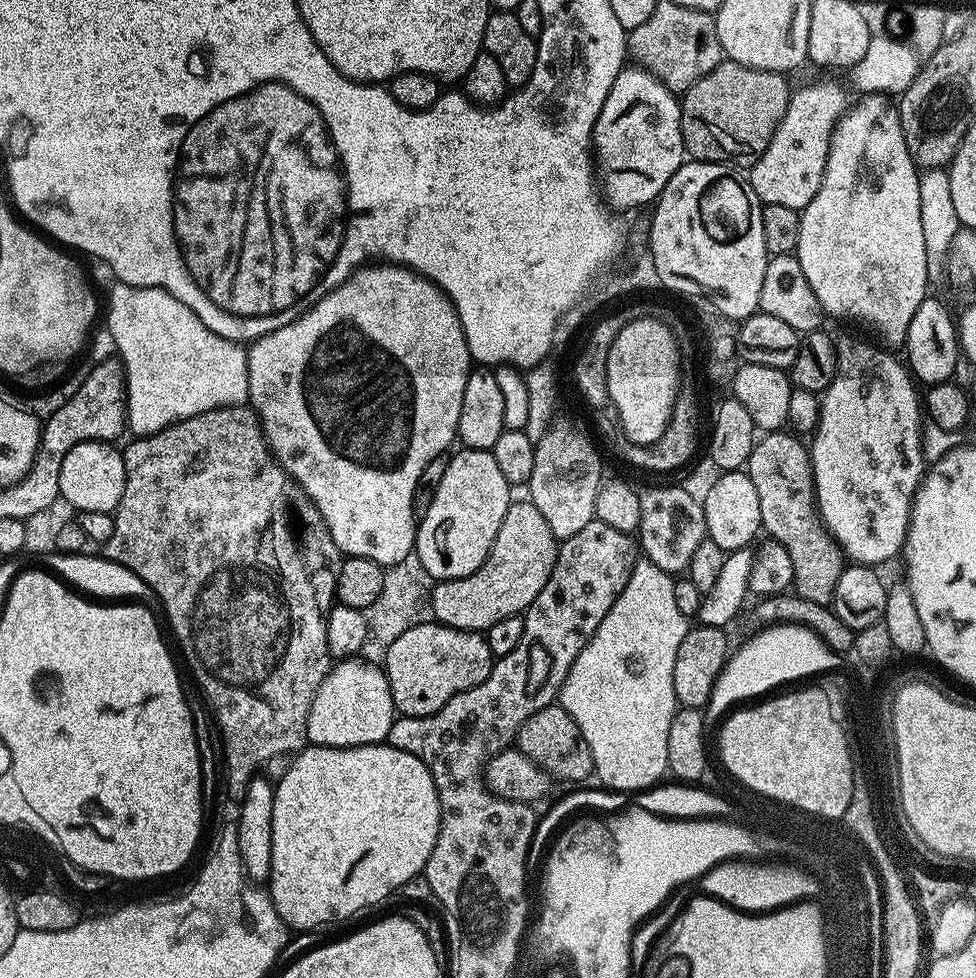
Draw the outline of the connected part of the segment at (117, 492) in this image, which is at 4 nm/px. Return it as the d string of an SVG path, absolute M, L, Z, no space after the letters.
M87 440L62 458L62 470L58 474L60 500L81 512L115 513L126 486L124 454L119 447L102 440Z

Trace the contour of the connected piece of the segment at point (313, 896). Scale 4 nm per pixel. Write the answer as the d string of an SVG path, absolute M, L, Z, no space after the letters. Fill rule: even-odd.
M367 744L353 748L321 748L309 746L291 757L288 769L274 784L274 810L272 811L272 829L274 830L274 846L272 847L272 874L266 888L272 898L272 905L280 920L292 930L308 932L311 928L320 928L323 924L332 924L335 920L348 920L355 912L363 908L372 908L380 904L388 895L399 893L400 888L410 878L423 873L426 862L430 858L430 850L434 850L438 830L440 829L440 799L434 786L434 778L428 767L414 754L406 750L398 750L391 744Z

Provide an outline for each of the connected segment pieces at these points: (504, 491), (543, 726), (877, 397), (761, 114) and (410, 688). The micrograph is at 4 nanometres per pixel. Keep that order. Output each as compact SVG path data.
M466 447L459 451L448 456L446 474L434 490L434 502L416 525L414 552L436 582L466 578L486 562L490 546L498 538L498 526L502 526L502 518L506 518L506 510L514 500L492 451Z
M554 702L538 710L538 714L530 714L530 718L526 718L526 722L520 727L515 747L526 754L526 758L533 760L543 772L547 772L553 781L584 780L593 775L590 746L582 738L578 722L574 722L574 718L570 718L570 714L566 714L559 703Z
M844 336L835 341L836 348L836 376L830 386L820 396L820 421L816 431L810 437L810 459L812 461L812 486L816 499L816 511L828 535L843 549L849 561L881 566L887 560L892 560L901 555L904 540L908 537L908 522L912 519L912 501L916 499L916 492L920 489L920 482L926 475L926 461L924 458L924 438L922 435L922 396L918 389L917 381L911 371L906 367L905 361L864 340L855 340L852 336Z
M721 59L710 74L698 78L694 86L682 93L680 129L685 153L696 162L731 162L736 166L750 166L762 158L792 97L793 89L788 88L788 79L782 72L758 70Z
M416 622L412 628L390 643L382 663L392 701L400 716L429 716L454 694L462 694L492 673L494 657L487 639L481 633L467 632L435 622Z

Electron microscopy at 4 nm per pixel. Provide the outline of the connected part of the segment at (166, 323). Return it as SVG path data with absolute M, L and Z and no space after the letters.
M113 283L108 296L108 332L116 343L115 355L124 365L127 388L126 428L133 437L153 436L171 424L214 408L244 406L248 399L248 353L243 343L226 340L214 334L174 294L161 288L135 288L129 284Z

